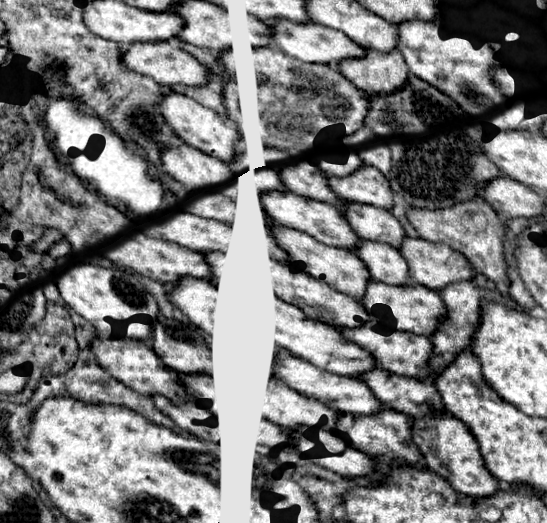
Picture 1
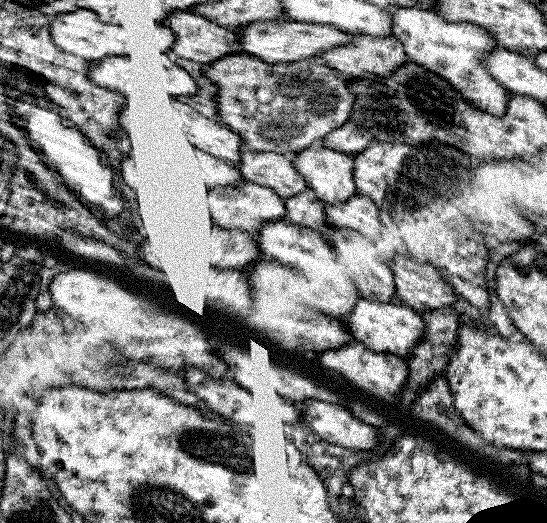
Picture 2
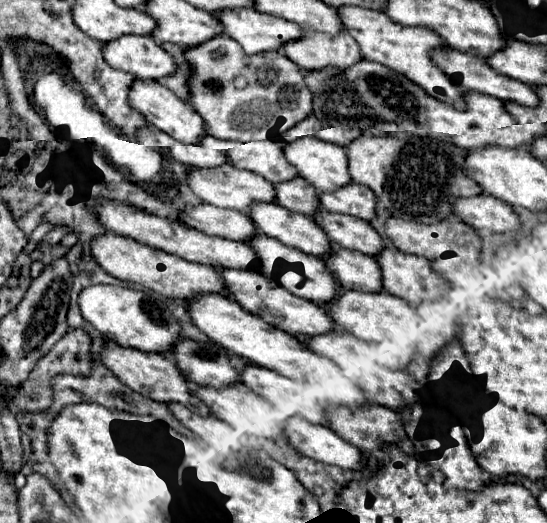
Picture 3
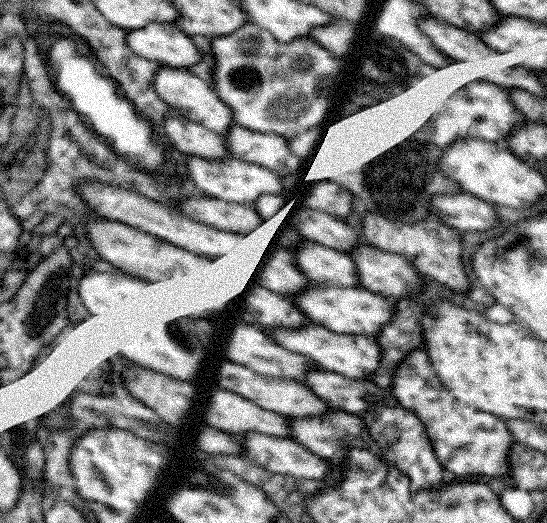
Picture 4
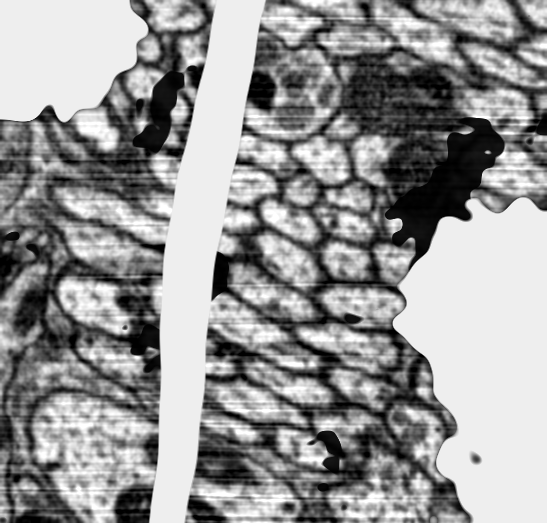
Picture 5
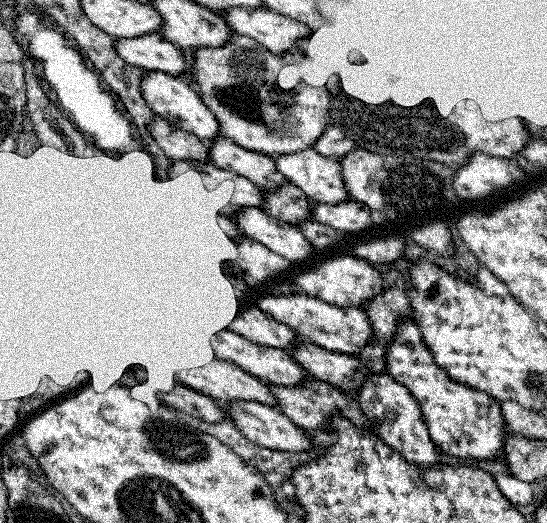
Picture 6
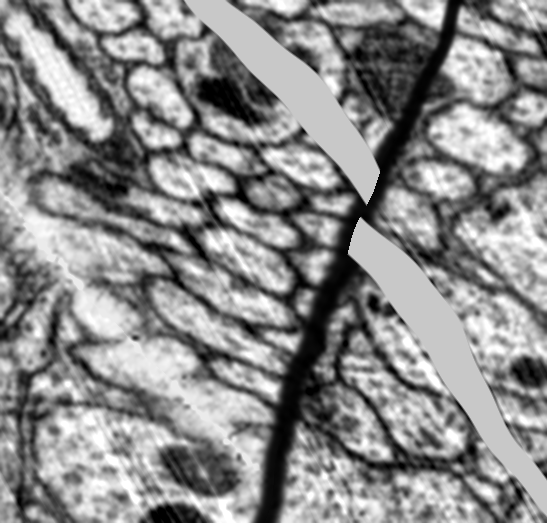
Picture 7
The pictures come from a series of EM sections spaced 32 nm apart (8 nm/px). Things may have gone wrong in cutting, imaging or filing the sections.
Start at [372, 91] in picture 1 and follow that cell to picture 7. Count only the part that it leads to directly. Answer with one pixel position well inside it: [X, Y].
[369, 12]

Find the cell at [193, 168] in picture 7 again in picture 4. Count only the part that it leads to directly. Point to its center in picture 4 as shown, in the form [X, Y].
[231, 181]

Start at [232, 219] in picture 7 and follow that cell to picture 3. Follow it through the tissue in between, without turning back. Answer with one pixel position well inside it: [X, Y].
[301, 232]

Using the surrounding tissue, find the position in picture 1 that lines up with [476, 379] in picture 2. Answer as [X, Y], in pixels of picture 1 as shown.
[499, 348]

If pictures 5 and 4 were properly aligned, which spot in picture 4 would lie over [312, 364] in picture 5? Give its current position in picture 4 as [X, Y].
[285, 365]

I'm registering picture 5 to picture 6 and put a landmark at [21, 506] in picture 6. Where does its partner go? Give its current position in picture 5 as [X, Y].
[25, 519]

